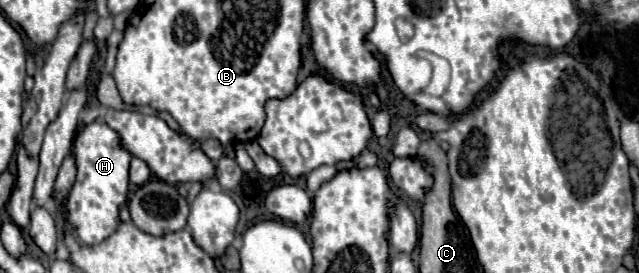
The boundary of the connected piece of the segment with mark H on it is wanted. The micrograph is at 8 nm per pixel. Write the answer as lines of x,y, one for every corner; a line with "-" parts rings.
98,119
84,125
76,137
82,137
82,149
74,149
78,173
64,205
64,213
70,225
76,229
80,241
84,241
86,245
96,245
104,241
118,225
118,209
126,203
128,195
130,153
120,147
118,133

